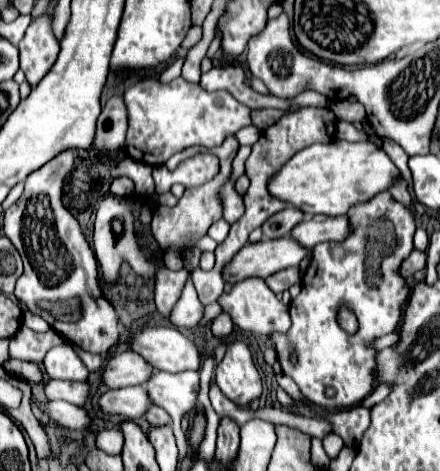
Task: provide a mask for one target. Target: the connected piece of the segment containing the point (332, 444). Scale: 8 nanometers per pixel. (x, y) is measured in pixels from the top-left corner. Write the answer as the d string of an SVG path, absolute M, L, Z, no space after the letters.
M336 433L326 435L326 439L324 439L324 449L326 449L328 455L338 455L342 447L344 447L344 441L342 441L340 435L336 435Z

